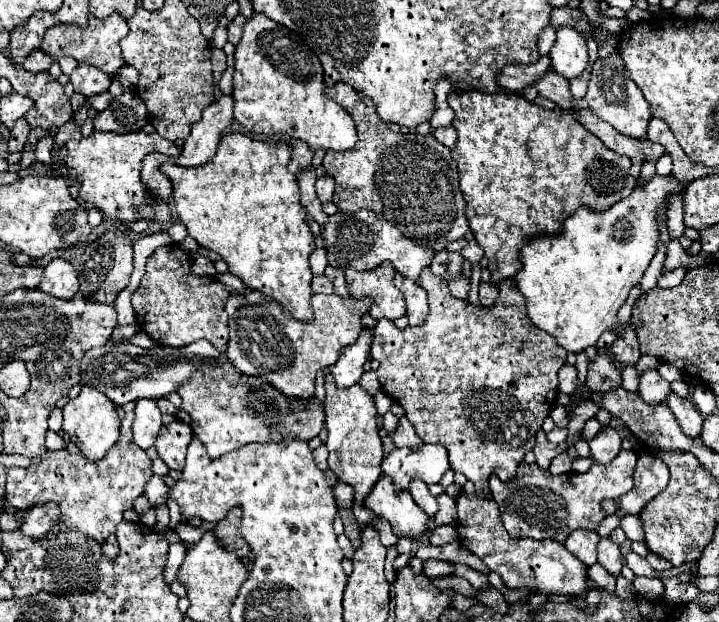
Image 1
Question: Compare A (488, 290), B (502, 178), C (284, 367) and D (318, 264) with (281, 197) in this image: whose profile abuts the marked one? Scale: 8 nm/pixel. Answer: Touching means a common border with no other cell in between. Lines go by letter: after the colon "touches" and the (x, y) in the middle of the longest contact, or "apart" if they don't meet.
A: apart
B: apart
C: touches (287, 309)
D: touches (309, 258)

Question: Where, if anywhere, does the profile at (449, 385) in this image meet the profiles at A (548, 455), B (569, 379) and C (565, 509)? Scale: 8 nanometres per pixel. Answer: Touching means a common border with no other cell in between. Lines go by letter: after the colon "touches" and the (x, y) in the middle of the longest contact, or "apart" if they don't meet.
A: touches (535, 439)
B: touches (558, 376)
C: touches (509, 480)

